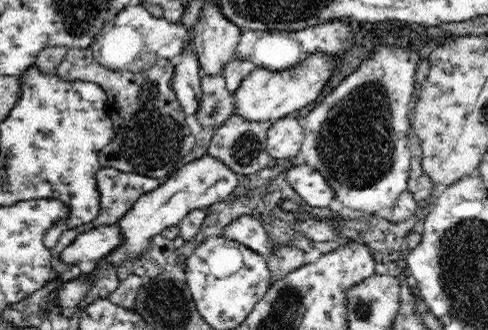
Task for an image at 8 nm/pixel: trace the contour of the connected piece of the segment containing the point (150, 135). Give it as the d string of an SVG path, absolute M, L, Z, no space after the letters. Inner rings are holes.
M89 48L67 50L66 59L57 67L58 77L72 82L79 80L99 84L107 92L106 111L114 117L115 135L110 144L100 149L99 163L102 167L165 179L177 168L176 164L192 152L194 135L186 124L186 114L174 88L171 88L174 63L173 60L163 59L146 72L116 72L94 61Z

